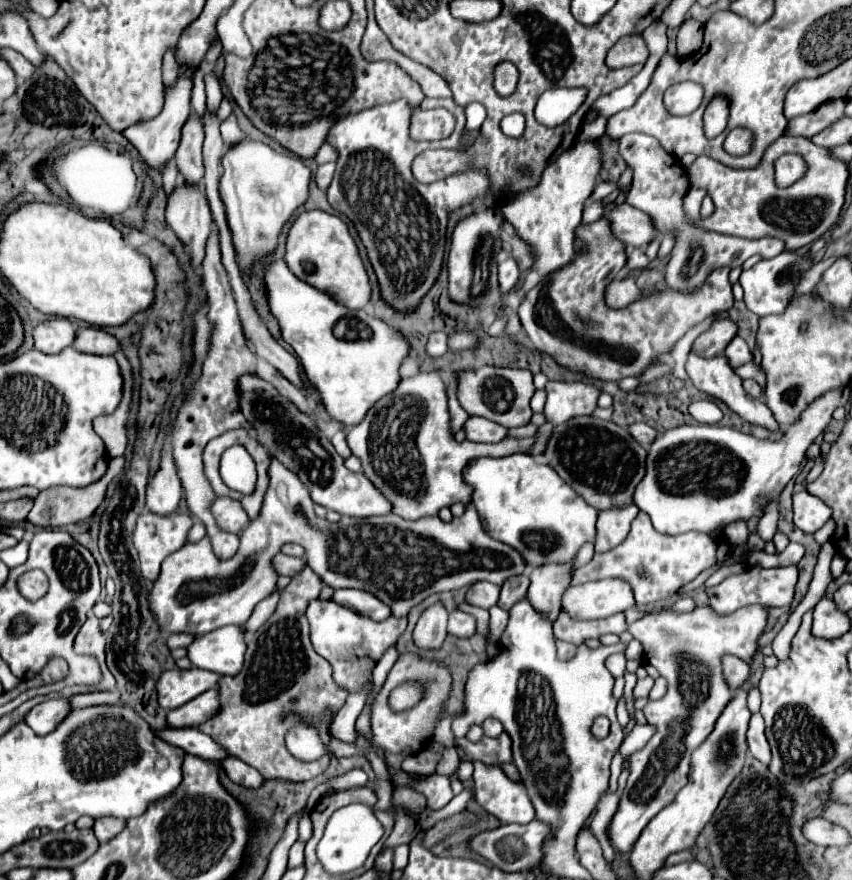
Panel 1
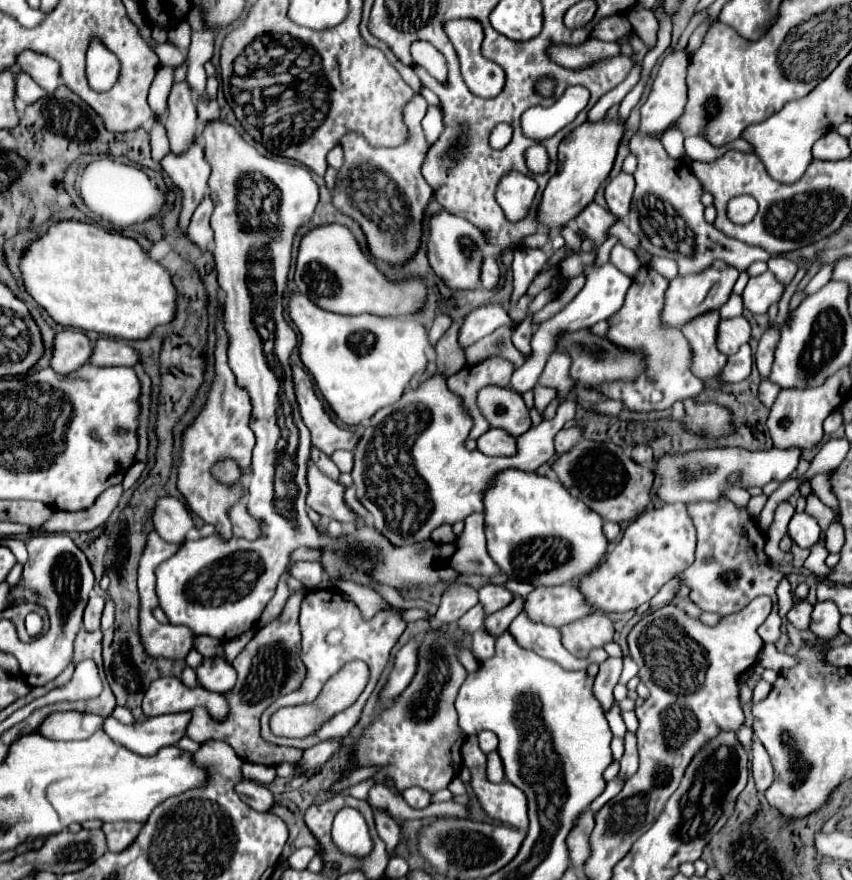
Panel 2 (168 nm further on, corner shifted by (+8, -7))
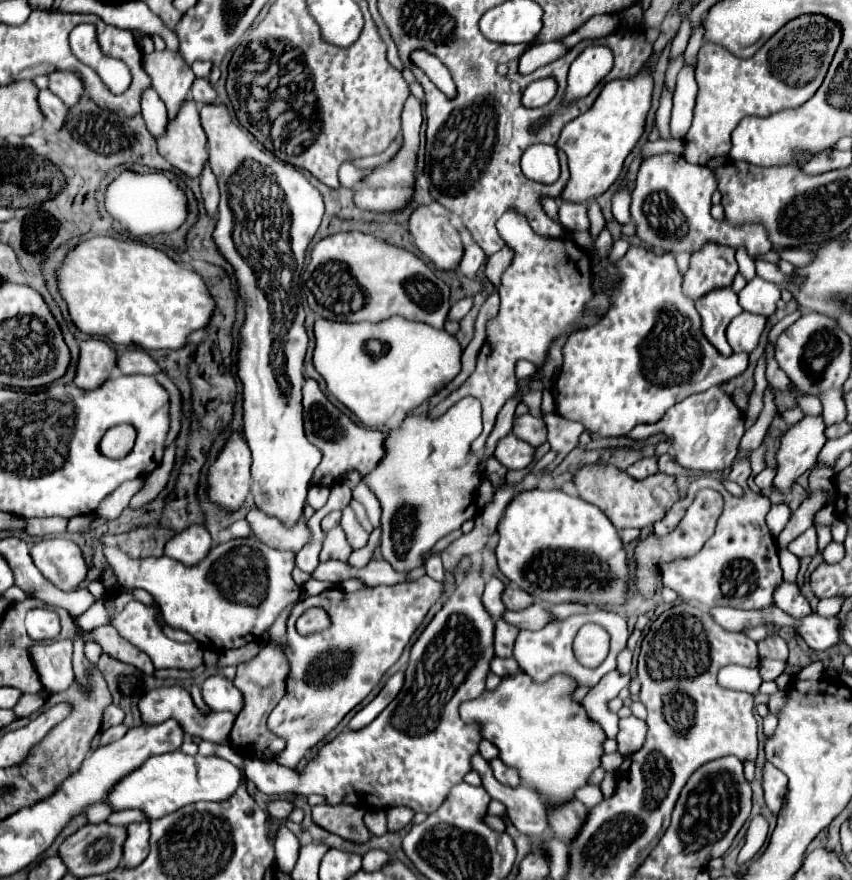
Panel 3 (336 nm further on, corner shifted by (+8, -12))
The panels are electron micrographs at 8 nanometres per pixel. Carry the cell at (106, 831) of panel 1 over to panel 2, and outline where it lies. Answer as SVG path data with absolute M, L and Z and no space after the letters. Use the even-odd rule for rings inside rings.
M105 823L101 829L107 839L107 849L123 851L137 837L141 823Z

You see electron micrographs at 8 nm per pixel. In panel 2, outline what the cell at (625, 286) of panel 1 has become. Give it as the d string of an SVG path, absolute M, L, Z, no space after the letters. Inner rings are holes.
M611 263L603 265L603 267L589 267L587 269L587 283L585 287L575 295L575 299L565 305L555 317L547 319L545 323L539 325L539 329L535 331L533 339L531 339L531 347L533 347L533 353L529 357L529 361L525 361L519 369L513 371L513 377L511 377L511 387L519 393L525 393L529 389L533 389L537 385L537 379L545 367L545 361L547 357L553 353L555 349L555 343L557 343L557 335L561 331L579 331L583 327L593 327L597 321L605 321L609 317L613 317L613 313L617 313L617 309L621 309L623 305L623 299L625 299L625 293L631 285L631 279L627 275L623 275L617 267L613 267Z

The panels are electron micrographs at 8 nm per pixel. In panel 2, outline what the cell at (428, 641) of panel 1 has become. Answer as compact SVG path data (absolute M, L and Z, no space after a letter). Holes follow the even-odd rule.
M409 639L395 655L395 667L389 675L389 681L381 693L381 699L387 701L389 697L399 695L401 691L405 691L405 687L409 685L411 677L417 673L417 641Z

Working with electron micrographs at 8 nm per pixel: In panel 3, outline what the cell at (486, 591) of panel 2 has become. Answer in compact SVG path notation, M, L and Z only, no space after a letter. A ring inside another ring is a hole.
M507 586L503 592L503 602L507 610L525 610L529 606L533 606L533 596L529 596L527 592L523 592L519 586Z

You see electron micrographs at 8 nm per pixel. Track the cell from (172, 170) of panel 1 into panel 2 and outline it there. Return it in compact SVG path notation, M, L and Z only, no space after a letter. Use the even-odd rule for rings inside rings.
M155 121L153 123L153 129L151 129L151 155L153 155L153 161L155 163L161 163L161 159L165 155L169 155L169 141L167 141L167 135L165 135L165 127L161 121Z

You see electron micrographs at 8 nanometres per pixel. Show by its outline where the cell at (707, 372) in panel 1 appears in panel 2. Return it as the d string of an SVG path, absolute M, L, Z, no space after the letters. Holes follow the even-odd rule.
M711 311L701 317L695 317L687 325L683 325L683 335L691 347L691 373L699 377L705 389L719 389L725 383L719 379L721 369L725 367L727 357L715 349L715 333L717 333L719 313Z

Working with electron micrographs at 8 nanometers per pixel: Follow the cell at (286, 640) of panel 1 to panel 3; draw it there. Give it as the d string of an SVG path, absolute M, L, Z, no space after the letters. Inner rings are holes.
M265 646L253 660L237 666L237 676L233 684L241 690L245 698L245 706L239 712L235 726L231 730L231 746L243 758L251 756L251 758L261 758L261 760L271 760L275 754L279 754L285 748L285 740L277 738L267 728L267 716L283 698L287 676L289 676L289 662L283 648L277 648L277 646Z

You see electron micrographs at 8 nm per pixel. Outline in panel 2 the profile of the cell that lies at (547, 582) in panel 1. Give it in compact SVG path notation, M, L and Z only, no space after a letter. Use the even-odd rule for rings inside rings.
M521 611L513 623L509 625L509 631L513 637L517 637L517 643L525 649L531 649L539 653L541 657L547 657L555 663L559 663L565 669L587 669L589 663L601 663L607 659L607 653L603 649L597 649L591 653L587 661L569 655L567 649L561 645L561 633L555 627L547 627L543 623L535 623L527 619L527 613Z

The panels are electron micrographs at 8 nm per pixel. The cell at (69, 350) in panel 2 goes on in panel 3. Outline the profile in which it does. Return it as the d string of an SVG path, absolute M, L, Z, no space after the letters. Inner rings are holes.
M85 340L81 342L81 358L77 366L75 386L85 390L95 390L111 376L117 366L117 352L105 340Z

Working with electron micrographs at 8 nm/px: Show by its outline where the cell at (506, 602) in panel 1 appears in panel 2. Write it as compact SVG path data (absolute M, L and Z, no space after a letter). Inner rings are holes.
M515 595L513 601L511 601L505 609L499 609L497 613L493 613L493 615L489 615L489 617L485 619L485 629L487 629L491 635L497 637L497 635L501 635L503 631L507 631L509 623L511 623L521 611L523 611L523 597Z

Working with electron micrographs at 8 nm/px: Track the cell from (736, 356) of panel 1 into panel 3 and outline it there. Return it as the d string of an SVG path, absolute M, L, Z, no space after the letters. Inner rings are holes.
M631 246L627 254L615 262L619 282L611 282L607 266L609 262L601 260L597 272L611 298L607 316L587 330L573 332L563 346L563 366L551 388L559 416L581 422L585 430L601 436L623 436L635 424L657 422L673 404L689 394L721 386L747 368L747 352L721 356L717 348L701 336L701 316L695 310L695 302L683 294L683 274L673 254L655 254L643 246Z

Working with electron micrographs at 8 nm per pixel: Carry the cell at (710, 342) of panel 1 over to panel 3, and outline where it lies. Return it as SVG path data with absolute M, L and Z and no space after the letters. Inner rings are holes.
M741 312L727 326L727 340L733 352L753 352L759 344L759 336L765 328L767 318L751 312Z

